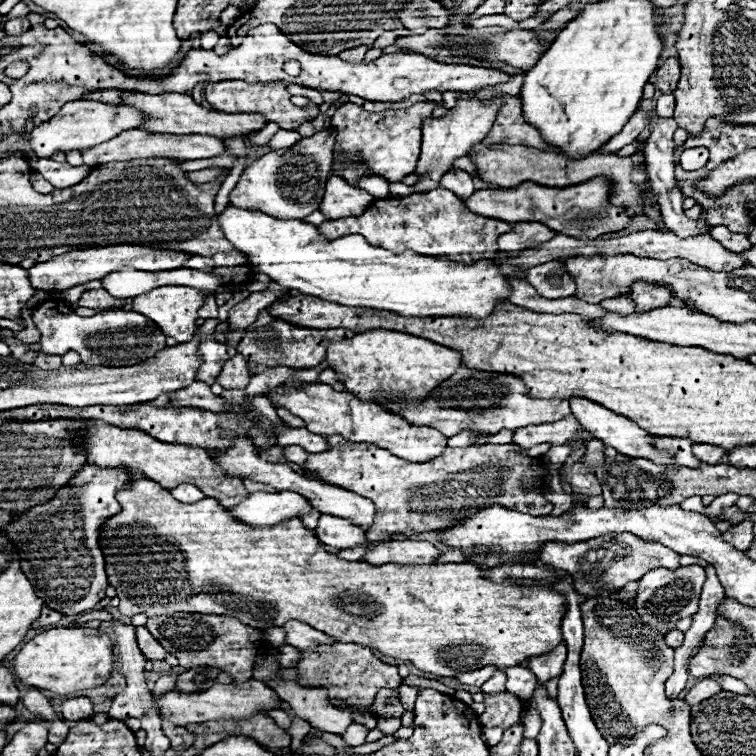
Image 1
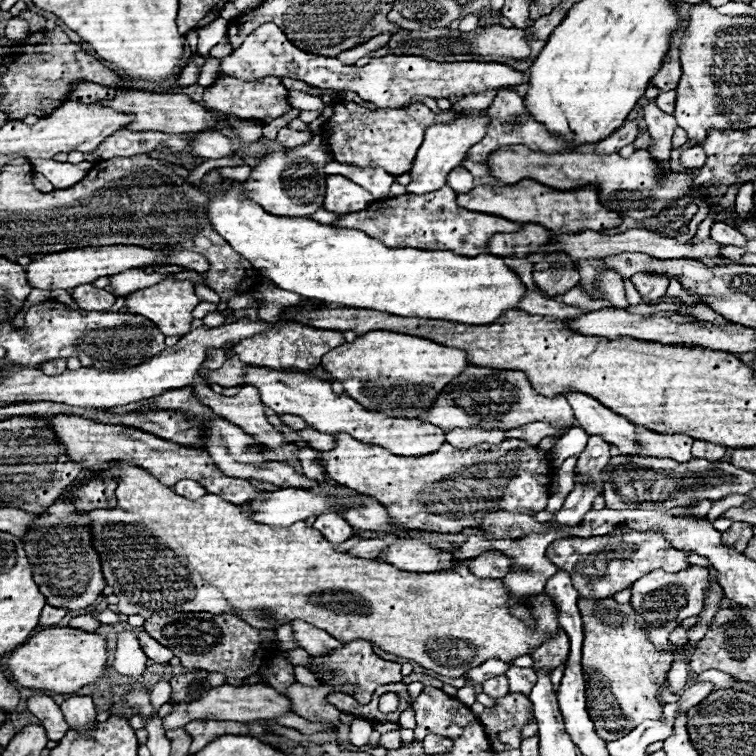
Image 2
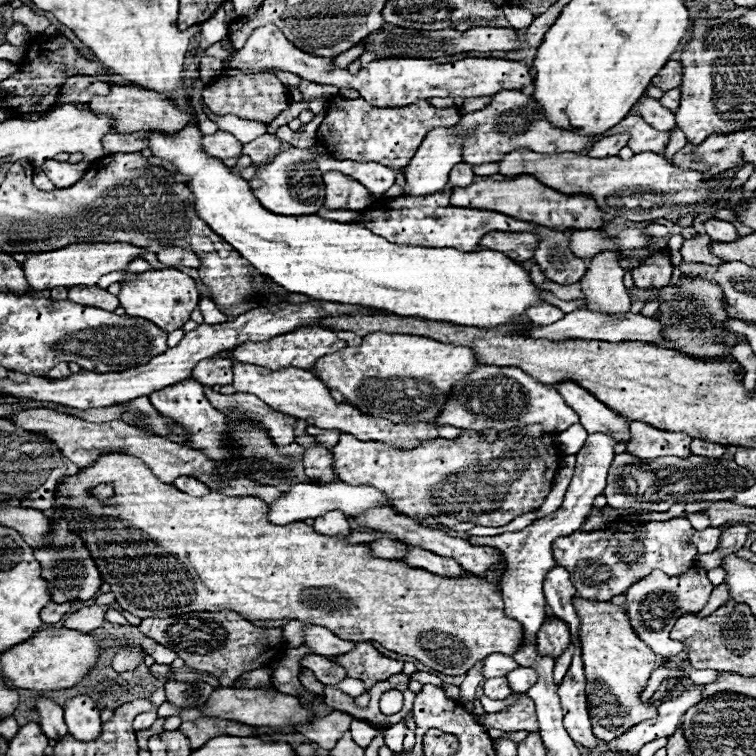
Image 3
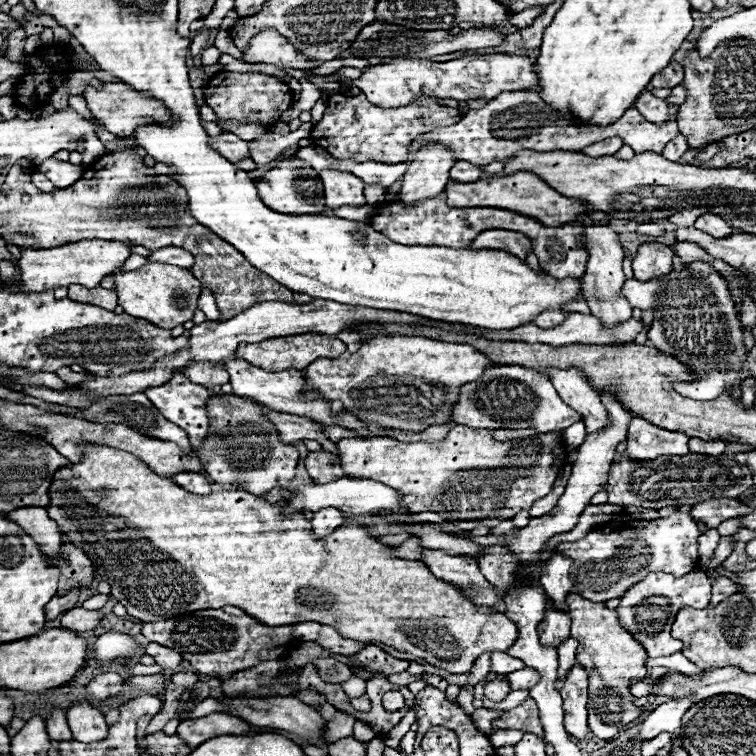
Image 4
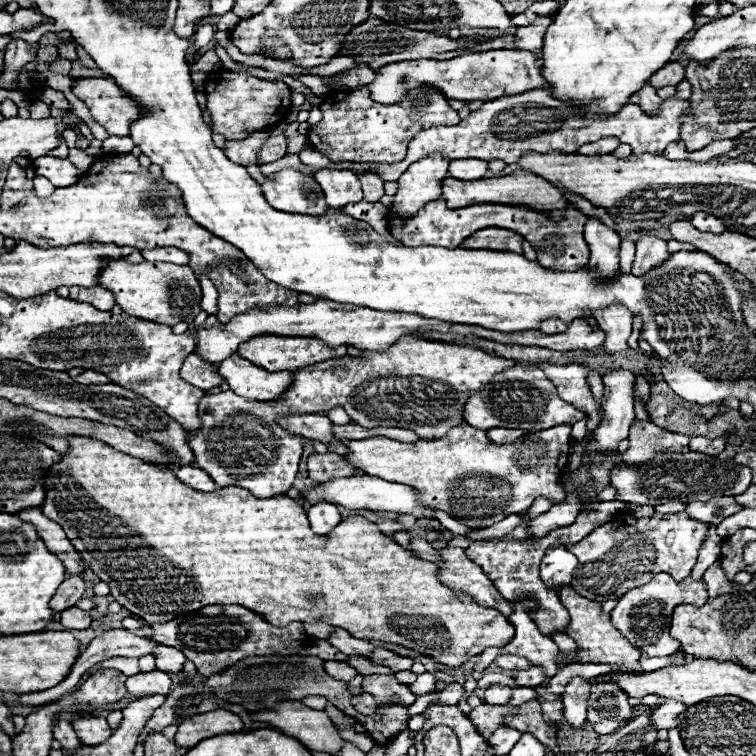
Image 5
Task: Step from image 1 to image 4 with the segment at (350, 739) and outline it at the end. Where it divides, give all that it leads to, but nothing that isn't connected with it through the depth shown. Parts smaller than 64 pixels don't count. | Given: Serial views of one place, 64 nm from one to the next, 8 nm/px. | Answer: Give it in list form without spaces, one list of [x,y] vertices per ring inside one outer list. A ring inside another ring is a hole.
[[[358,720],[358,722],[354,724],[354,738],[360,740],[360,742],[368,742],[368,740],[374,738],[374,732],[372,732],[370,726],[366,726],[364,722]]]

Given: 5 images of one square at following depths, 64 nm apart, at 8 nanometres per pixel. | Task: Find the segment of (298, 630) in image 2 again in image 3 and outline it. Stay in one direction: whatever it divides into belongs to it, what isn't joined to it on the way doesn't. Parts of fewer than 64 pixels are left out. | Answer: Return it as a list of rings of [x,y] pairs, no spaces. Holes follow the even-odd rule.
[[[308,624],[306,630],[306,640],[304,640],[312,650],[316,650],[316,654],[320,656],[336,656],[336,654],[344,654],[348,650],[352,650],[352,646],[356,646],[350,640],[340,640],[336,634],[332,634],[328,628],[324,626],[312,626]]]

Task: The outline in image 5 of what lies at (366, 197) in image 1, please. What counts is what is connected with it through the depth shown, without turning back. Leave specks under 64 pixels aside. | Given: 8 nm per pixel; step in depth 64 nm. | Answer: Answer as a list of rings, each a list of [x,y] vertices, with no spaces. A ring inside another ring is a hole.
[[[318,170],[312,176],[320,184],[330,208],[342,208],[350,202],[362,200],[358,174],[352,170]]]

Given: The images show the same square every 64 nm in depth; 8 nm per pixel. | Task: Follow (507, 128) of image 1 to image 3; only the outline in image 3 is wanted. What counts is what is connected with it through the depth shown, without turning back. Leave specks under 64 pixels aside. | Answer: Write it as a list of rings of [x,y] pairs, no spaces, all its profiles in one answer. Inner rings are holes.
[[[502,90],[492,96],[492,102],[476,112],[462,114],[460,122],[454,126],[460,132],[468,132],[462,144],[462,162],[468,164],[486,164],[498,162],[508,150],[516,150],[520,146],[528,146],[528,150],[544,150],[546,154],[554,154],[560,150],[584,150],[588,144],[600,140],[600,136],[582,136],[574,130],[564,130],[552,126],[548,120],[538,120],[540,108],[532,96],[522,94],[520,90]]]

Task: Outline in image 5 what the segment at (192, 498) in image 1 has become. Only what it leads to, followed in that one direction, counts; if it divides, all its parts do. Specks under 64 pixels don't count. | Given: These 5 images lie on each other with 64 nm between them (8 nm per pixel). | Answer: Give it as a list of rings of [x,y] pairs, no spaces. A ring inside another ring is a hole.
[[[180,466],[180,468],[174,468],[174,472],[184,484],[188,484],[194,490],[200,490],[200,492],[216,490],[214,480],[204,470],[200,470],[196,466]]]

